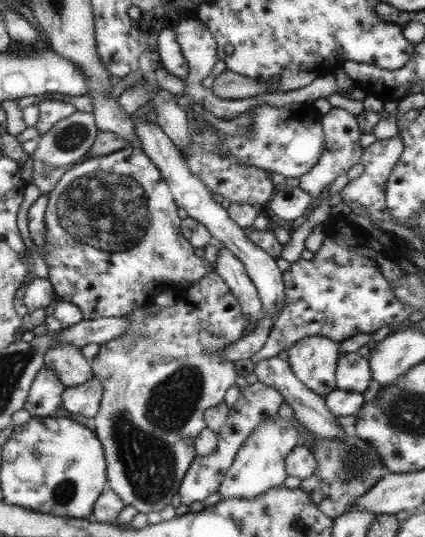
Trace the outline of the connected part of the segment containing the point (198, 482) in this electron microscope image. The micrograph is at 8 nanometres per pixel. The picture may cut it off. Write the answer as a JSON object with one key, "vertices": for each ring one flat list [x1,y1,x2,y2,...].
{"vertices":[[257,381,255,384,245,385,239,389,239,397,229,409,224,426,216,432,217,445,212,454,208,456,195,456,194,461,183,476,177,494,180,504,189,505,191,502,200,502,210,494,214,494,222,482,226,471,230,469,233,457,238,453,242,443,252,434,258,426,278,414,282,404,282,396,274,390]]}

